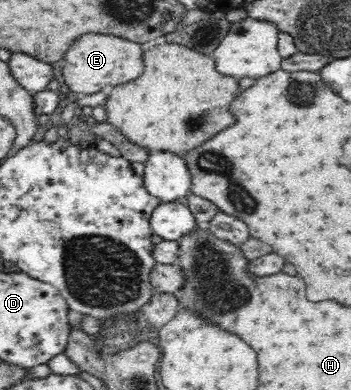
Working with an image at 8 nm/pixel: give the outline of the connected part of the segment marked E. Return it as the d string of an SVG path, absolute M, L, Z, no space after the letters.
M83 35L64 55L65 65L61 69L64 87L82 95L97 93L107 86L115 87L137 79L144 70L143 45L113 35Z

